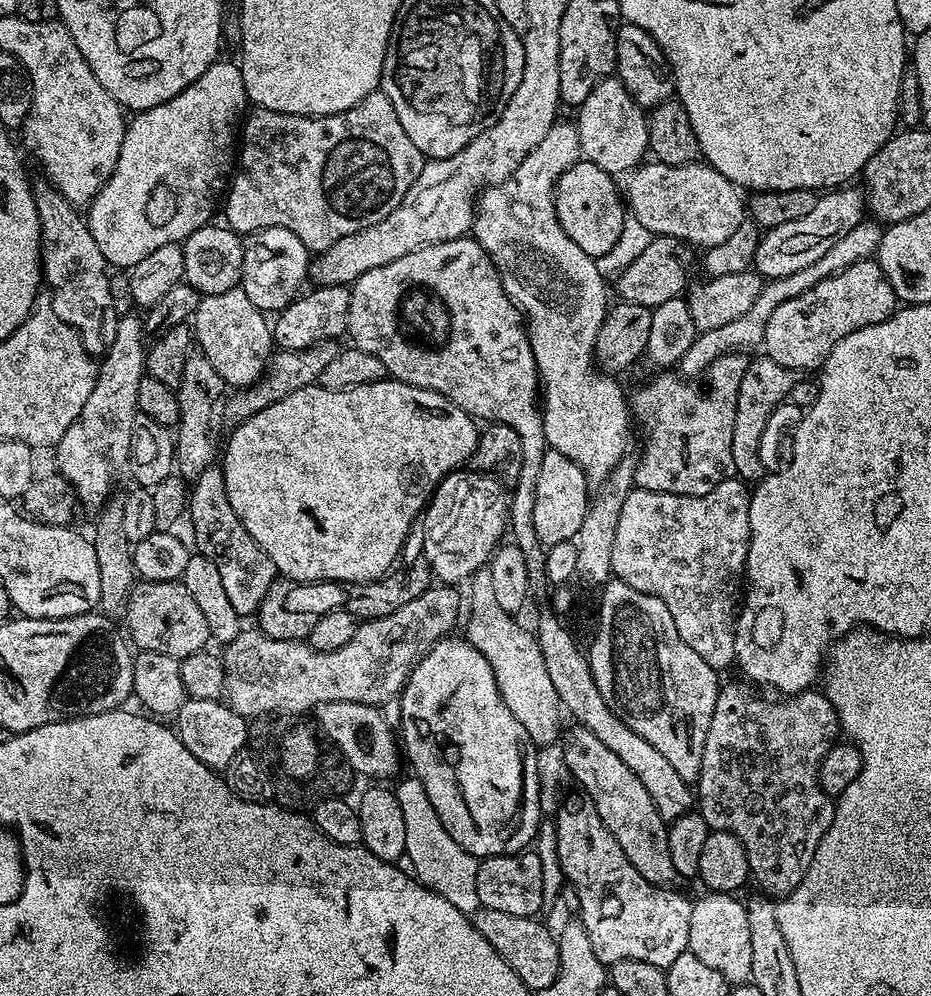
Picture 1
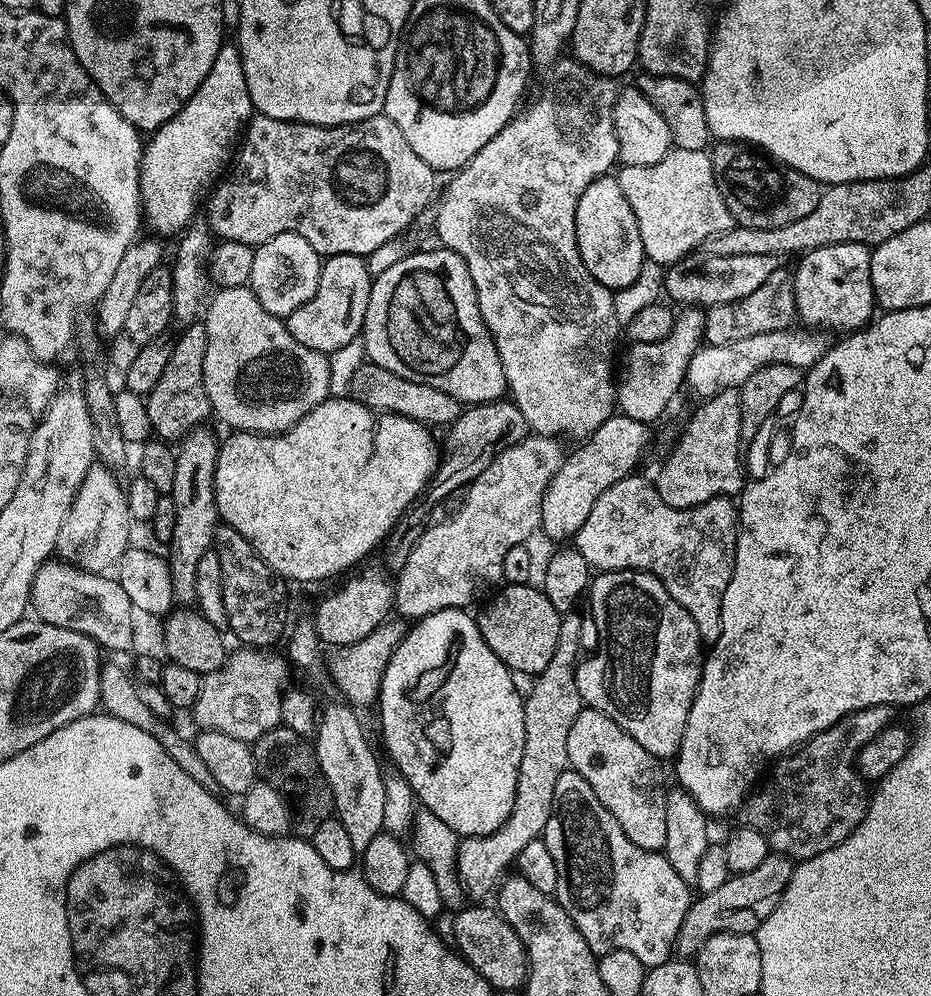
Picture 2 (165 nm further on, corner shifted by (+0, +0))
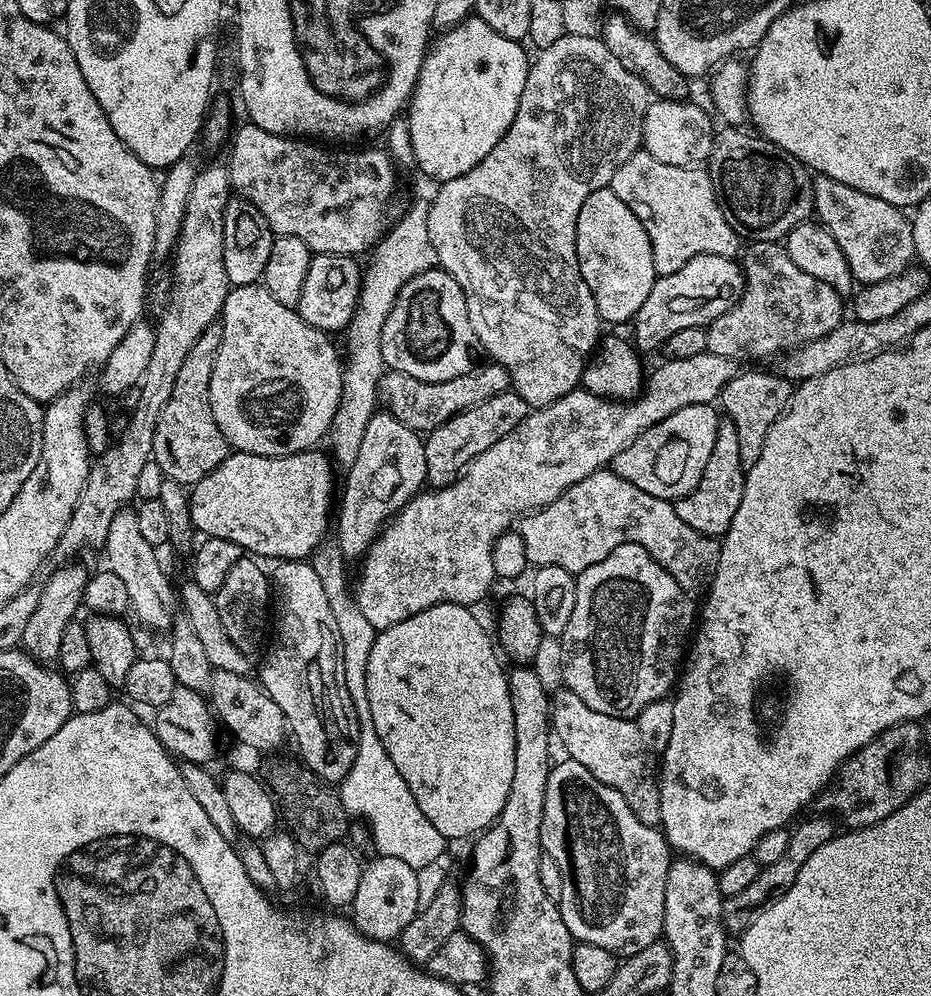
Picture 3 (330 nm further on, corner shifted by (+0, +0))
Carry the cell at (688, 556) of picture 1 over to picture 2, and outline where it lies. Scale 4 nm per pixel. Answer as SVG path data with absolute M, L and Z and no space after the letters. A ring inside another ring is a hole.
M633 474L614 482L614 486L610 486L602 498L594 502L590 518L582 522L575 534L574 546L597 573L635 570L658 577L666 586L670 598L674 598L674 602L678 602L678 606L694 618L701 641L710 646L718 634L722 634L722 594L726 594L726 586L730 586L730 578L734 574L737 531L738 504L733 497L710 498L710 502L702 502L702 506L693 508L666 506L651 479L643 480L640 474Z

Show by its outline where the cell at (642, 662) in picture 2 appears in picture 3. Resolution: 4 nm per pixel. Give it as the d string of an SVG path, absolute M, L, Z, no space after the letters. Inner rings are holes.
M623 544L610 550L610 554L606 554L606 558L602 558L602 562L594 562L594 566L582 570L576 576L574 610L570 614L570 622L566 622L566 630L559 637L564 655L563 687L578 694L578 698L582 698L582 702L586 702L586 706L590 706L590 710L598 710L598 714L610 714L614 718L636 716L642 710L646 710L646 706L665 699L677 683L682 661L686 656L686 641L693 635L694 625L698 620L698 608L697 605L696 608L692 605L692 600L693 597L684 592L682 586L678 586L678 582L674 582L674 578L670 578L670 574L666 574L666 570L662 566L658 566L658 562L654 562L654 558L650 558L650 554L646 554L646 550L642 550L642 546Z

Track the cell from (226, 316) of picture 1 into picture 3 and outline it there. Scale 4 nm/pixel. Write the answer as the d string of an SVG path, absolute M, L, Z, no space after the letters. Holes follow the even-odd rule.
M260 282L255 284L239 283L229 287L218 322L222 326L222 342L218 346L218 354L214 358L214 366L210 374L210 410L214 414L214 422L218 422L218 430L222 430L222 434L226 438L229 449L259 456L289 456L315 449L319 445L316 443L320 439L323 441L329 435L329 428L332 425L335 411L338 410L343 390L342 356L341 353L340 356L336 353L336 348L332 345L333 337L306 323L295 308L282 306L282 302L277 302L274 299L274 294L270 294L270 290L266 290L263 283Z

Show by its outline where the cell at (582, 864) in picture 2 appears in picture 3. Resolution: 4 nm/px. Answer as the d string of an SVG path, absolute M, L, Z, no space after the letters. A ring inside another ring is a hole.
M567 758L561 759L561 761L561 764L553 763L548 773L546 794L544 795L544 813L540 827L540 847L550 858L554 858L554 862L558 862L558 870L562 870L562 894L558 901L562 922L566 922L566 930L570 930L573 941L602 946L602 950L610 950L620 958L633 956L638 954L638 950L643 950L655 940L661 939L664 930L666 874L674 859L668 846L668 839L665 838L659 827L640 822L638 814L634 814L634 810L630 810L630 806L626 804L626 798L622 798L622 794L618 794L618 790L598 782L598 778L594 778L594 774L590 774L590 770L586 770L586 766Z

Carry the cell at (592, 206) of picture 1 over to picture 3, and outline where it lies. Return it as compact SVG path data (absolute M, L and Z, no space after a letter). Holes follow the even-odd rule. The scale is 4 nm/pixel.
M611 187L599 188L582 202L576 227L576 257L582 278L594 294L598 314L605 325L631 321L654 290L657 278L650 238L638 222L638 214L612 192Z

